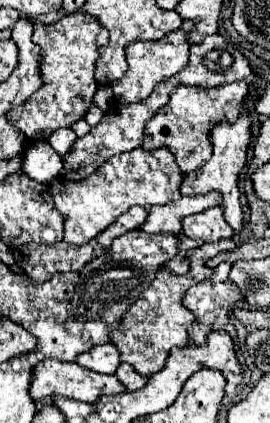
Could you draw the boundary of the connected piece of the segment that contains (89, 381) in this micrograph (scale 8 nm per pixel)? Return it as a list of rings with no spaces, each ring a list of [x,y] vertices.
[[[54,360],[40,362],[38,368],[34,368],[34,382],[30,384],[32,400],[64,396],[64,398],[82,400],[82,402],[88,402],[88,404],[94,404],[102,394],[122,394],[124,390],[126,390],[124,384],[116,376],[98,374],[98,372],[88,370],[88,368],[74,364],[74,362],[54,362]]]

